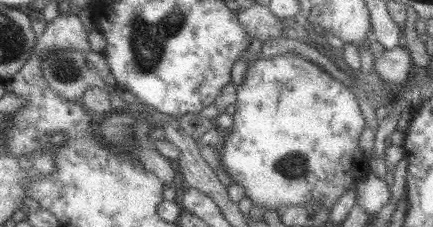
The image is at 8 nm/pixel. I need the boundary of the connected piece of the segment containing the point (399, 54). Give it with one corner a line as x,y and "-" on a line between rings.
403,43
384,49
374,57
374,70
380,81
396,88
406,83
411,66
409,52

